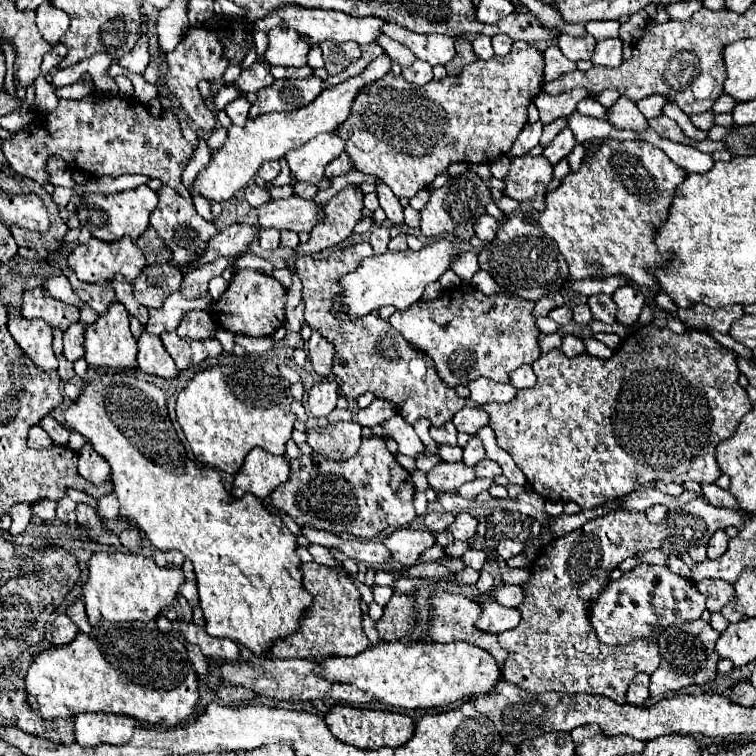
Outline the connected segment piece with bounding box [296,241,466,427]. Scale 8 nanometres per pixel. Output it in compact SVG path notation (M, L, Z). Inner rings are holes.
M364 241L360 245L350 245L346 249L336 249L328 257L300 257L300 259L296 259L296 273L302 281L302 301L306 303L306 309L304 309L306 323L310 325L312 331L318 331L320 335L324 335L326 341L330 341L334 345L334 349L336 349L334 375L338 375L336 379L342 381L340 389L342 389L344 397L356 399L356 397L364 395L366 391L370 391L378 399L390 401L398 409L398 415L406 423L414 425L418 419L424 417L424 419L430 421L432 427L440 427L440 425L452 421L456 411L460 411L466 405L466 401L462 397L458 397L454 389L448 389L448 387L444 387L444 383L440 383L440 377L436 373L436 367L432 365L432 359L428 359L428 355L416 351L406 339L400 339L400 335L396 335L396 331L392 331L392 325L378 317L378 311L374 311L372 315L364 315L364 319L352 319L348 323L340 323L328 311L332 295L336 295L336 291L340 291L340 287L338 287L340 275L346 275L346 273L354 271L360 265L362 259L372 257L372 255L374 255L374 251L372 251L370 243Z

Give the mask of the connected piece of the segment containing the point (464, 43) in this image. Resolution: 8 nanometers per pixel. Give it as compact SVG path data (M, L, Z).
M464 37L456 39L456 45L454 45L454 47L456 47L454 59L444 65L446 71L448 71L448 75L456 75L464 65L476 61L476 55L474 55L474 51L472 51L472 43L470 43L468 39L464 39Z

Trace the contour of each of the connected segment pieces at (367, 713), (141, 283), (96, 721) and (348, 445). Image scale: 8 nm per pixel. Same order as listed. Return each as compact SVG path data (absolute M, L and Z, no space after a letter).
M336 705L330 709L326 715L326 725L336 735L348 745L360 747L360 749L380 749L380 747L400 747L408 743L414 735L414 721L402 713L392 713L392 711L382 711L382 709L354 709L346 705Z
M158 263L144 267L140 279L136 279L132 287L134 287L134 297L138 299L140 305L148 309L160 309L166 297L180 289L180 283L182 283L182 273L178 267L170 263Z
M76 715L74 717L74 737L82 747L96 747L100 743L120 745L128 743L136 727L134 719L124 715Z
M356 421L316 427L308 433L308 445L328 459L348 459L360 449L362 427Z

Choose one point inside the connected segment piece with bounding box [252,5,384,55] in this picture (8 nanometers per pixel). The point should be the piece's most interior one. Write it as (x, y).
(315, 25)

